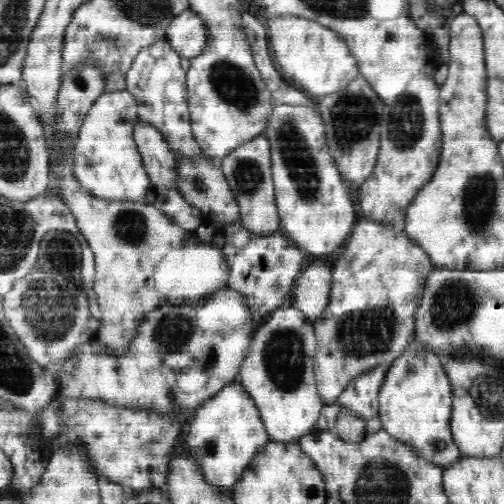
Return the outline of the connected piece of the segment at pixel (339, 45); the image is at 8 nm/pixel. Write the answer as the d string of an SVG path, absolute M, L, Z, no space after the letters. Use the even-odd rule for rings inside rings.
M294 13L270 17L267 26L272 58L276 66L285 79L292 84L298 84L298 88L310 92L312 96L322 98L338 92L360 74L355 56L335 30Z

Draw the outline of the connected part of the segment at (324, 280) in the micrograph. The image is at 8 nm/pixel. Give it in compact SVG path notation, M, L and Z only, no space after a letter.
M310 264L297 278L294 306L314 324L327 310L331 300L332 269L330 264Z

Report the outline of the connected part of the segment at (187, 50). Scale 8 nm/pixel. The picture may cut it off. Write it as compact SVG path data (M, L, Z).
M191 9L181 12L165 29L165 42L184 58L200 56L206 41L205 24Z

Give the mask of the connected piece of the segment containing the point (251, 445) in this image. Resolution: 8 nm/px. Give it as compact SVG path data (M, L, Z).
M230 384L197 407L183 436L185 452L201 466L204 482L217 490L232 492L252 457L269 441L258 407L240 384Z

